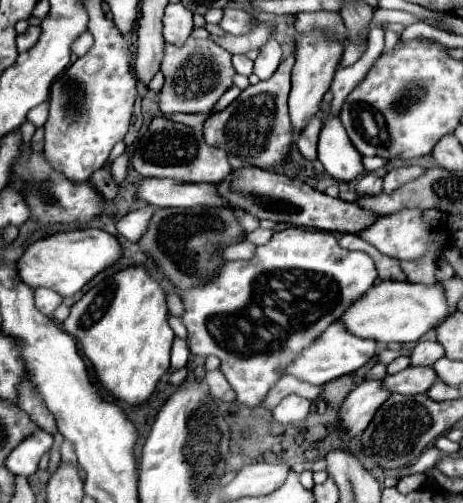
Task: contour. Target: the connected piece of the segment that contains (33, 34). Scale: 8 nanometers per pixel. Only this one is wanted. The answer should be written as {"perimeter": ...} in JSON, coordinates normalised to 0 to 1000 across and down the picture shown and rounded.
{"perimeter":[[[63,50],[63,58],[50,70],[37,70],[37,97],[41,97],[41,105],[67,97],[80,85],[80,78],[84,78],[84,54]]]}

